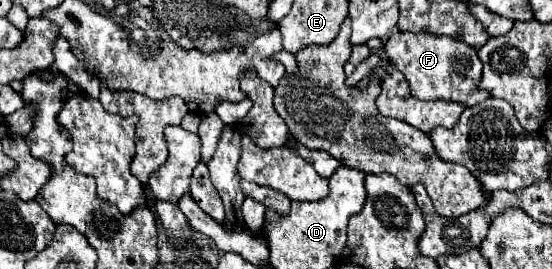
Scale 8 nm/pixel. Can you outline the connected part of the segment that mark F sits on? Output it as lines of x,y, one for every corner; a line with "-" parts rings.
393,32
385,42
389,62
405,76
409,90
419,100
447,100
471,108
489,98
489,92
479,88
481,60
473,46
467,46
449,36

